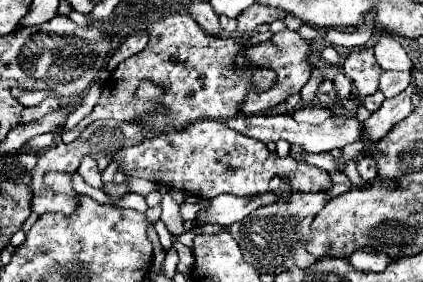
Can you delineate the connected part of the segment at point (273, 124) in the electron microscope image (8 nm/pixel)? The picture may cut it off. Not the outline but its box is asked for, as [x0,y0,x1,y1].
[225,114,361,154]

